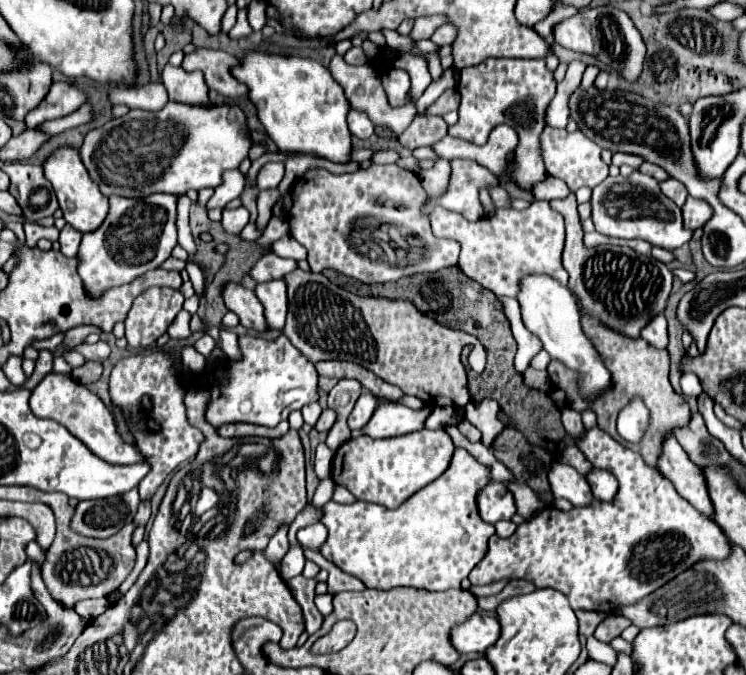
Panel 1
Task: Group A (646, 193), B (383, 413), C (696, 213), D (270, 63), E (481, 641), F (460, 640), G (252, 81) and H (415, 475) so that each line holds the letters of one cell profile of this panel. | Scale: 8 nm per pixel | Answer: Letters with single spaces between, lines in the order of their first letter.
A
B
C
D G
E F
H

